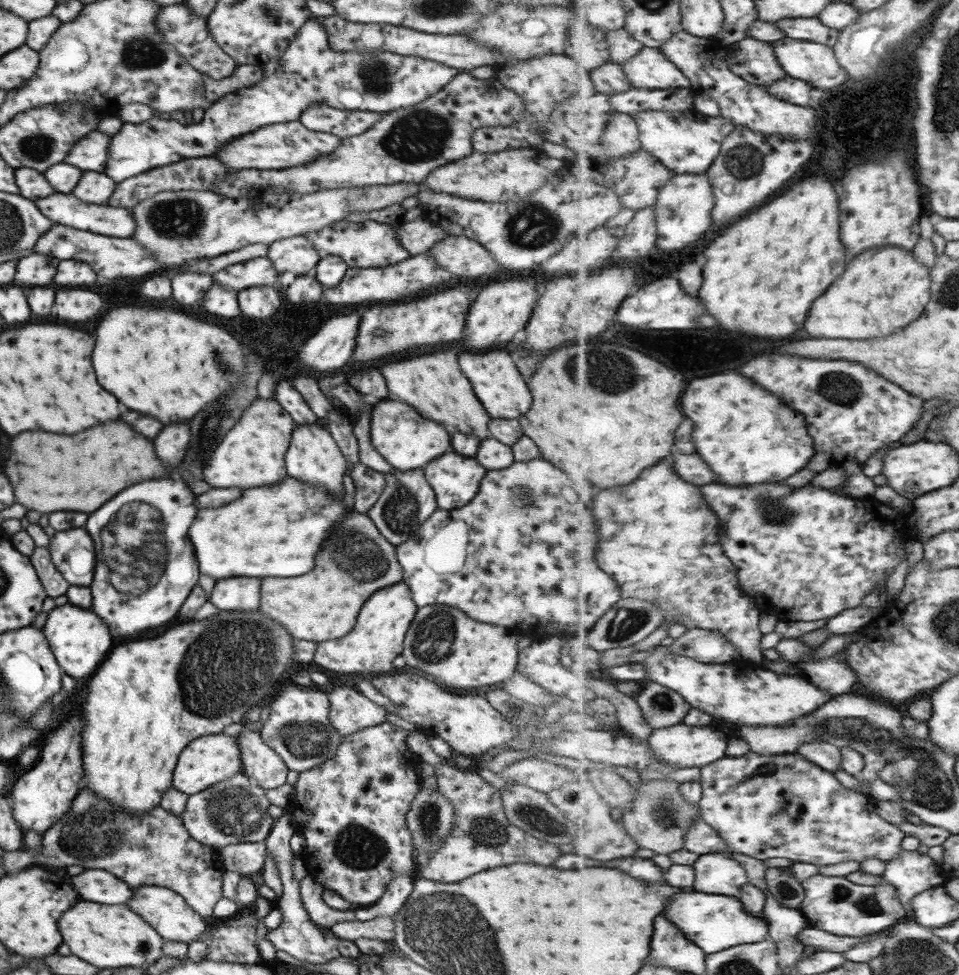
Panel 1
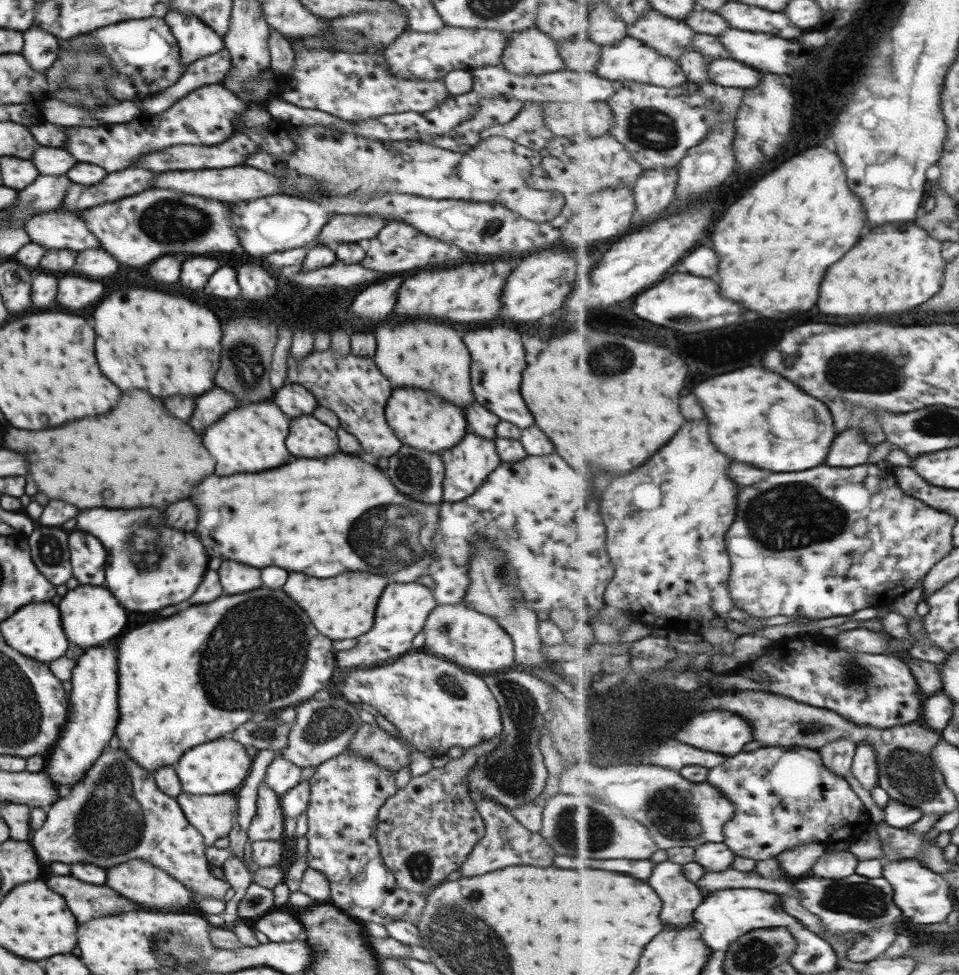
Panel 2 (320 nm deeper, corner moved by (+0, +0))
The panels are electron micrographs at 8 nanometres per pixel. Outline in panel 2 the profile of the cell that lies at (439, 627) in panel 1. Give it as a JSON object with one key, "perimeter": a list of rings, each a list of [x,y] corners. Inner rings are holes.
{"perimeter":[[[440,604],[429,613],[422,626],[423,652],[441,657],[477,674],[506,670],[514,661],[510,636],[490,616],[465,605]]]}

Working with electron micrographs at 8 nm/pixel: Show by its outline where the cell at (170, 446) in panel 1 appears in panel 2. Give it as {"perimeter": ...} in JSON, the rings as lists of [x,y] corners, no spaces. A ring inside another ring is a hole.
{"perimeter":[[[215,386],[213,390],[195,398],[195,410],[189,424],[197,434],[201,434],[209,424],[213,424],[219,416],[229,412],[233,406],[235,406],[235,396]]]}

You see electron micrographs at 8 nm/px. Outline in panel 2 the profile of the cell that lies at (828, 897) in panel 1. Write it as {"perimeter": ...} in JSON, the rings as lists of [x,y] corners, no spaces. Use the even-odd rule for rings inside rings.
{"perimeter":[[[853,874],[837,880],[812,876],[795,880],[794,886],[800,890],[800,903],[812,913],[818,914],[824,920],[827,930],[835,935],[847,932],[866,934],[882,926],[895,924],[903,916],[903,911],[895,904],[893,886],[884,876],[867,878]]]}

